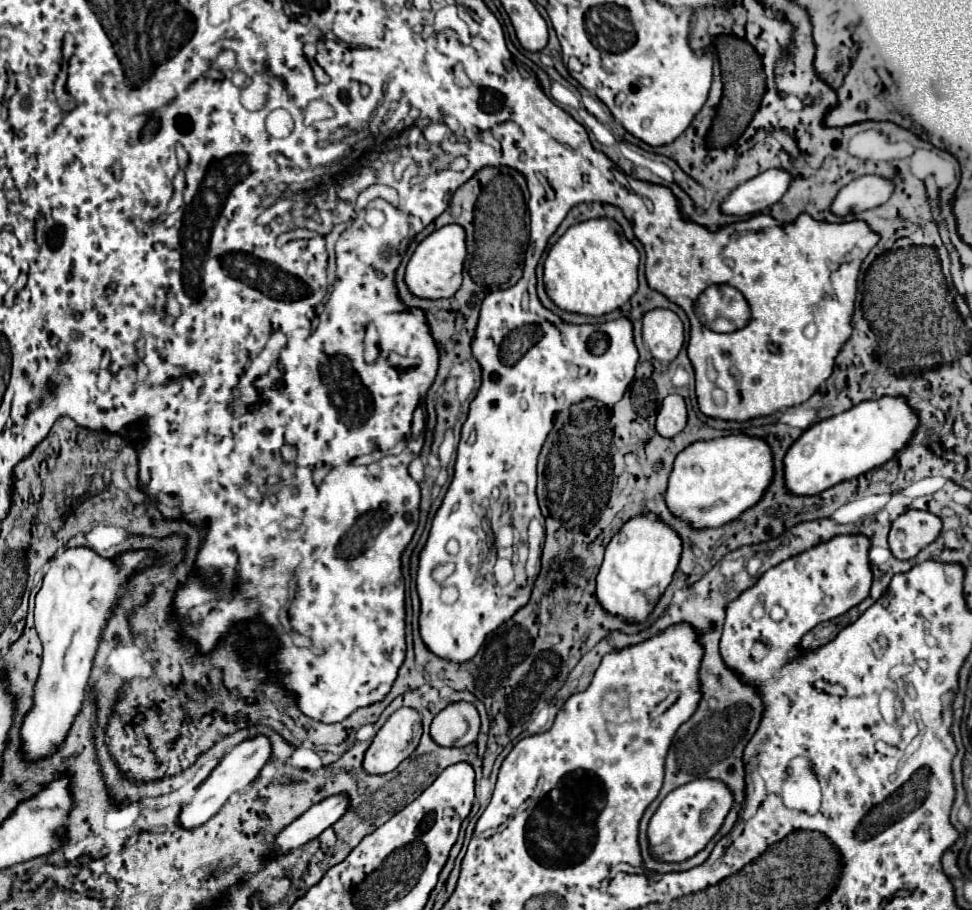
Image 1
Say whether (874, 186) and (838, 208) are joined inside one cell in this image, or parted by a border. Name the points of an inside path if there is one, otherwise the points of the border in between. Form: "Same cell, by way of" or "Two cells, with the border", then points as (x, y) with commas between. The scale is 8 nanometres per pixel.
Same cell, by way of (856, 196)

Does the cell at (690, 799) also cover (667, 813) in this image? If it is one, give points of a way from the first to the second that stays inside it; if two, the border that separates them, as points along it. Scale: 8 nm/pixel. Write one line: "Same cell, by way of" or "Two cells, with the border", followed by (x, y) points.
Same cell, by way of (679, 801)

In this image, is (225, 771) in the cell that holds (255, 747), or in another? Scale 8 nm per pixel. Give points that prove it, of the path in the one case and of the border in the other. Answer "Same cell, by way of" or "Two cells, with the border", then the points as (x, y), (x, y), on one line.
Same cell, by way of (238, 754)

